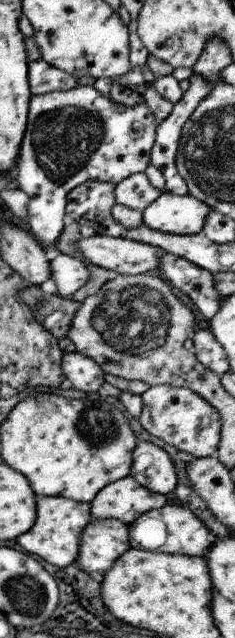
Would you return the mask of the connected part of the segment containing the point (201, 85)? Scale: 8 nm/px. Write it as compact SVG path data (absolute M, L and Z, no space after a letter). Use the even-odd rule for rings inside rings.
M193 73L189 80L189 89L185 91L183 98L177 104L174 105L172 113L158 125L156 132L156 139L153 145L150 158L150 165L153 165L156 169L161 171L163 178L166 182L166 192L170 192L179 196L185 196L189 193L187 188L187 181L181 177L179 169L177 168L177 151L179 151L179 141L181 141L181 129L183 125L189 121L189 117L195 112L195 109L199 106L199 103L203 101L203 97L207 96L207 93L211 91L211 83L201 79L197 73Z

